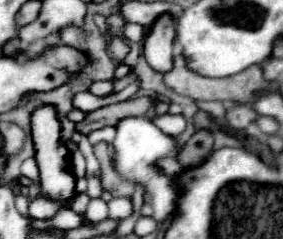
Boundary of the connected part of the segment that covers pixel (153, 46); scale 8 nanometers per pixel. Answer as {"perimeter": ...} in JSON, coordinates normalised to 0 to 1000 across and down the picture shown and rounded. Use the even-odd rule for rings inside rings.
{"perimeter":[[[569,79],[555,113],[534,113],[505,172],[505,230],[519,264],[555,305],[590,305],[611,289],[611,188],[618,188],[618,113],[597,79]]]}

